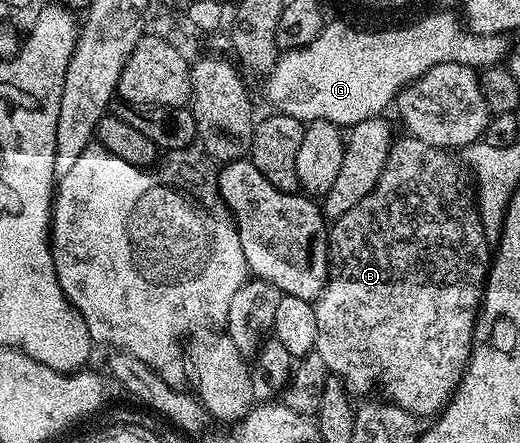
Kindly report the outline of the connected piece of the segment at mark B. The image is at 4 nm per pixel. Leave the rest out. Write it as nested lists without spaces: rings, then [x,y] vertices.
[[[402,135],[399,141],[397,138],[391,144],[384,163],[384,171],[380,175],[376,187],[372,187],[372,191],[368,191],[368,195],[364,195],[364,199],[360,199],[360,203],[356,203],[356,207],[352,207],[352,211],[337,218],[329,226],[326,282],[320,291],[318,300],[314,302],[316,311],[314,351],[324,359],[329,372],[340,378],[354,395],[366,393],[374,384],[378,384],[382,388],[381,396],[387,402],[400,406],[404,411],[413,413],[419,419],[433,418],[445,406],[455,387],[458,386],[462,373],[466,370],[466,364],[470,361],[470,351],[474,347],[474,324],[478,318],[478,308],[482,305],[482,292],[486,290],[486,275],[492,264],[492,245],[478,214],[475,198],[471,196],[471,182],[468,180],[463,166],[459,162],[458,166],[450,157],[453,156],[447,150],[438,149],[434,145],[424,143],[409,135]]]

